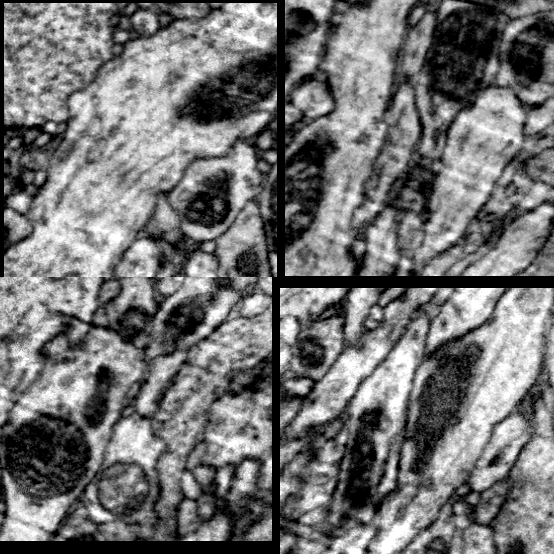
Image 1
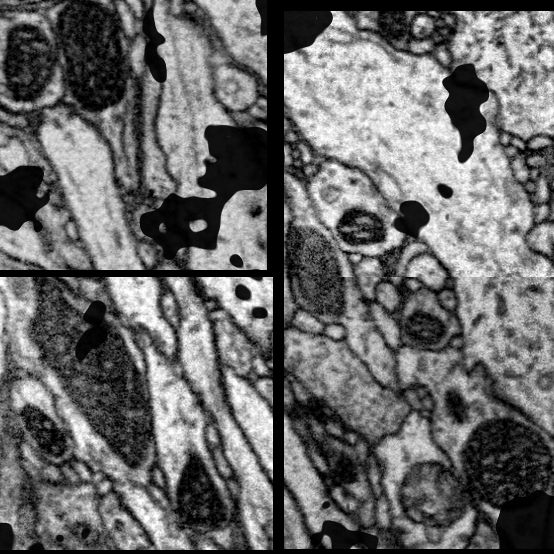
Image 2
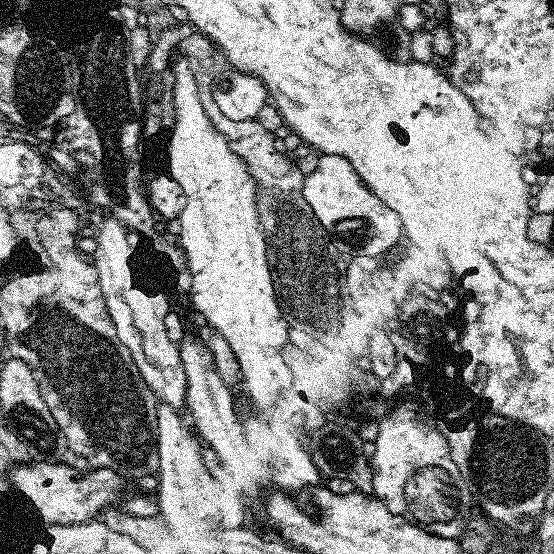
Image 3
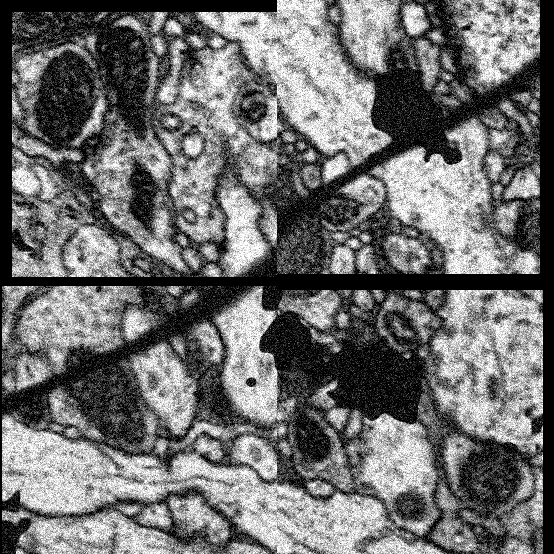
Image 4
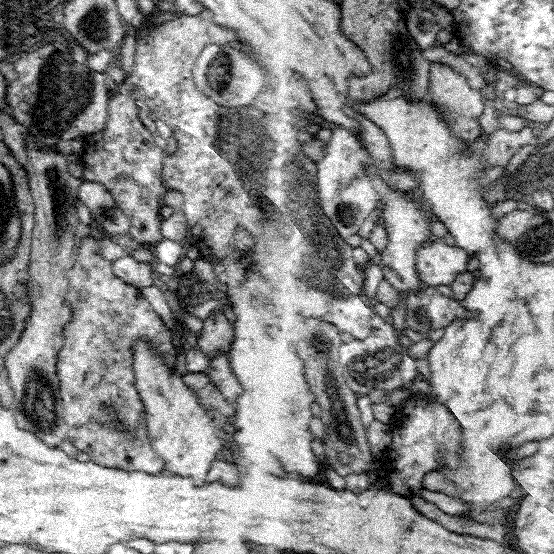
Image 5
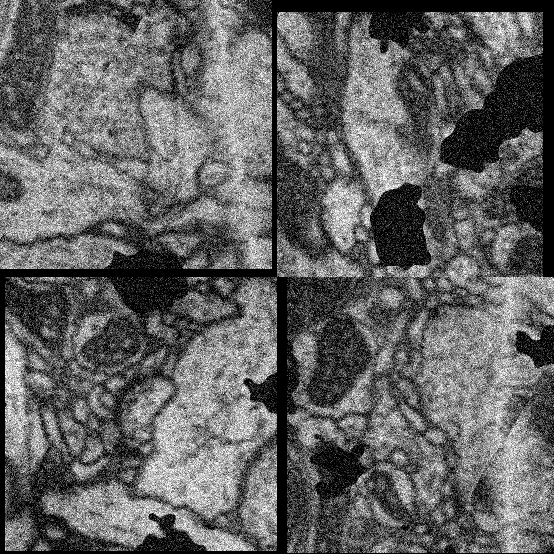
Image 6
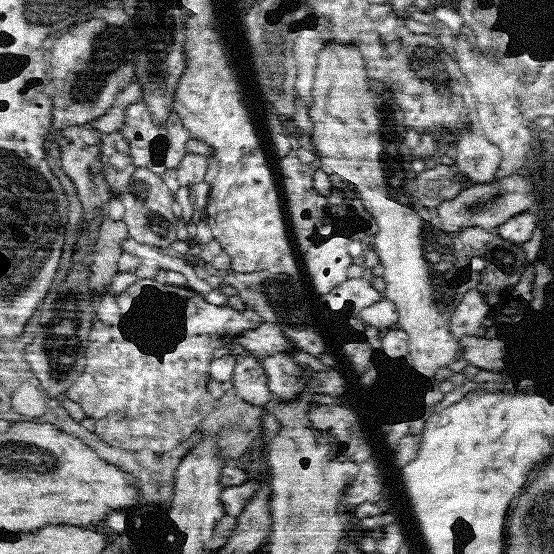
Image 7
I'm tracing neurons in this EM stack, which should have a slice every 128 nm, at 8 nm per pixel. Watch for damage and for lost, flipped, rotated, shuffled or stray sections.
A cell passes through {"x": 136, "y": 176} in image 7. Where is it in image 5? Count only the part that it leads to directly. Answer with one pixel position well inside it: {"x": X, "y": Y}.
{"x": 114, "y": 222}

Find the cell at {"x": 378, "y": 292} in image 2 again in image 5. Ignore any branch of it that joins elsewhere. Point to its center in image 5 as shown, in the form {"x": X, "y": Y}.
{"x": 390, "y": 298}

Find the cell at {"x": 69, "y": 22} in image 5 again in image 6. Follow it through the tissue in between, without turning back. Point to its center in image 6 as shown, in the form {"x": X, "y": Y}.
{"x": 392, "y": 298}

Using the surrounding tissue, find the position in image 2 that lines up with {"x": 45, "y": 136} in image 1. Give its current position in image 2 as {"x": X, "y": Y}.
{"x": 517, "y": 145}

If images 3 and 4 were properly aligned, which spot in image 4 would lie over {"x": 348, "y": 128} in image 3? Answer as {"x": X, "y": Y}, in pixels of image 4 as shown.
{"x": 348, "y": 134}

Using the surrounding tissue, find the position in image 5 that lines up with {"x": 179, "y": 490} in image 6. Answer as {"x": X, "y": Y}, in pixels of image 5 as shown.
{"x": 456, "y": 514}

